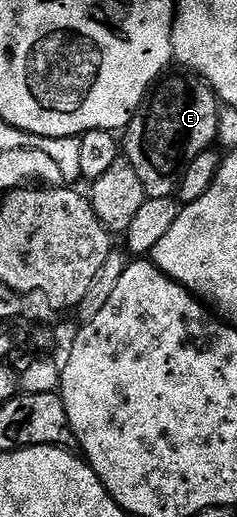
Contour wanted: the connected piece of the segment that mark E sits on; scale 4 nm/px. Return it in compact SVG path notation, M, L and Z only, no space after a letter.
M170 71L151 88L124 130L124 157L136 167L147 197L174 197L192 159L218 140L220 102L202 77Z

